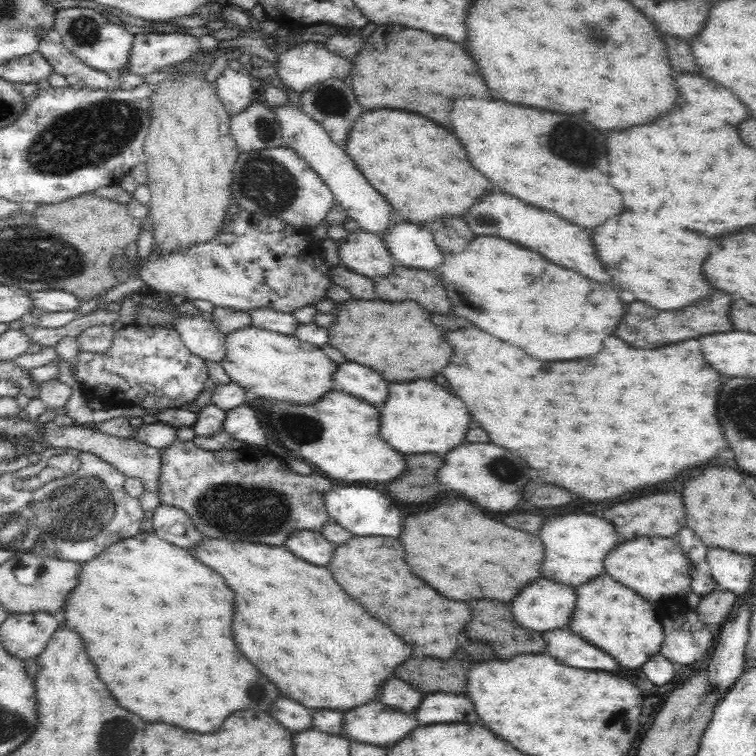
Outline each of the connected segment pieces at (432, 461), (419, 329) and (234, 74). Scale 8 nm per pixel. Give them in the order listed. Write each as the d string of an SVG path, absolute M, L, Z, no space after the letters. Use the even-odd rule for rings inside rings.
M402 454L404 468L401 473L386 484L386 492L394 500L422 502L438 492L438 482L434 478L443 460L434 454Z
M351 297L335 304L333 322L326 329L327 344L336 348L348 362L358 362L376 370L388 382L410 382L410 378L428 378L446 366L450 358L450 346L442 340L440 330L428 322L426 316L430 315L420 305L413 301L402 302L359 300Z
M226 68L214 80L214 88L218 99L222 101L229 115L245 109L249 102L258 97L252 89L251 78L241 71L232 71Z

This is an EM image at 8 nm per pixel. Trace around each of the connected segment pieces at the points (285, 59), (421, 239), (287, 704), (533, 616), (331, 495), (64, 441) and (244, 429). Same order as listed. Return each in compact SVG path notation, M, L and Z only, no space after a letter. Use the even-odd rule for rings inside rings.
M319 43L298 44L282 52L275 65L275 73L285 88L300 93L332 78L344 78L350 70L346 60L330 53Z
M398 220L380 237L394 263L405 267L435 269L442 262L444 253L434 244L426 226Z
M276 698L272 700L268 712L288 730L298 730L310 729L311 726L311 714L312 710L304 708L298 702L290 700L290 698Z
M538 577L524 586L509 604L513 619L528 630L544 632L556 630L567 625L575 601L574 587L558 584L550 579Z
M334 486L324 494L324 507L333 523L345 528L351 536L392 536L396 538L400 532L400 512L386 498L388 494L358 488L358 486Z
M49 421L40 424L45 427L48 438L46 442L58 449L76 449L98 455L104 462L113 466L118 472L127 478L139 478L146 489L157 493L157 480L159 475L160 457L159 449L151 448L144 443L137 442L132 437L118 438L108 434L102 434L96 429L85 429L84 427L60 427Z
M247 404L225 410L221 431L248 446L262 448L267 444L264 428L258 421L258 412Z

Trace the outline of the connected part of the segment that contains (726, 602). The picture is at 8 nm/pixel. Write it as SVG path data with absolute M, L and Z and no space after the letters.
M720 588L700 597L694 610L698 618L712 633L714 641L719 638L721 624L729 617L730 611L734 608L736 597L737 594Z

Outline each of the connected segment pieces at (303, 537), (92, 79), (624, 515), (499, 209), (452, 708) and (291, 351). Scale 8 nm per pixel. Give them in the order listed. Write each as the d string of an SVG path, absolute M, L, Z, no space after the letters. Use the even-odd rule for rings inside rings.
M296 529L290 532L282 546L294 556L312 565L325 567L336 545L328 542L317 530Z
M38 30L38 48L36 53L42 55L51 70L67 81L67 86L90 88L94 90L116 90L110 78L99 70L94 70L75 58L64 47L62 38L53 30Z
M656 492L640 498L634 496L634 500L618 500L612 508L604 510L601 518L612 524L617 542L623 543L640 536L674 538L680 528L686 527L685 516L682 498L678 498L676 492Z
M486 192L480 200L476 200L466 214L460 216L470 229L470 232L476 237L498 237L513 242L522 248L528 248L538 252L564 268L576 270L592 280L604 282L606 274L602 272L600 264L596 262L594 250L590 246L588 230L580 230L578 226L546 212L540 208L534 208L514 196L508 196L504 192Z
M426 693L410 715L420 724L476 722L472 704L456 693Z
M252 325L243 326L225 335L225 357L219 360L222 370L230 382L240 388L252 391L260 398L270 398L276 401L288 401L298 404L316 402L326 391L334 388L331 379L335 362L322 353L320 347L302 342L291 335L280 334L271 330L264 330Z

